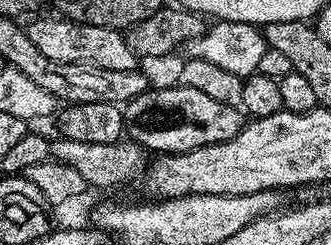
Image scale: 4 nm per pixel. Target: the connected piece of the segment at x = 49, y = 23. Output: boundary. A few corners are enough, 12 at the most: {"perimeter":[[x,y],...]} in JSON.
{"perimeter":[[52,16],[26,28],[46,58],[134,71],[123,31]]}

